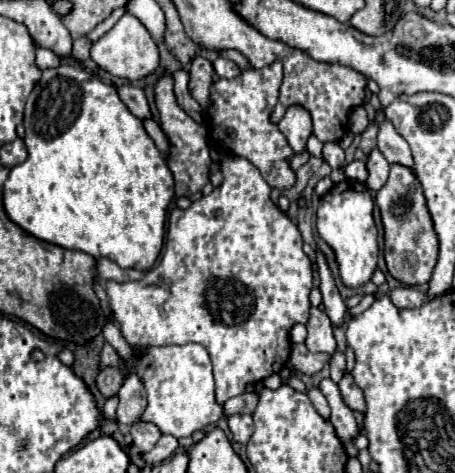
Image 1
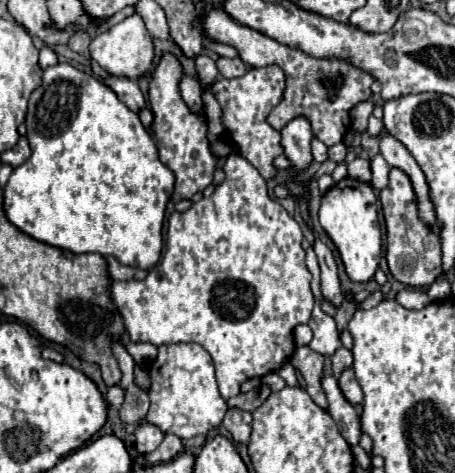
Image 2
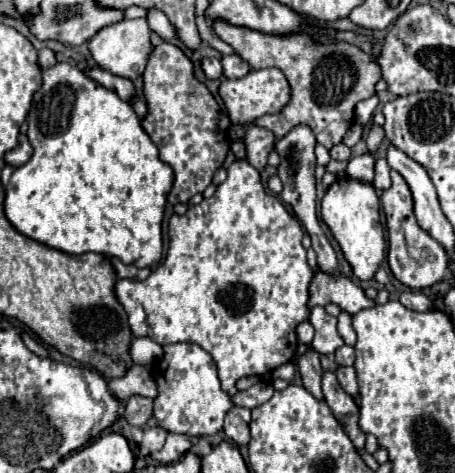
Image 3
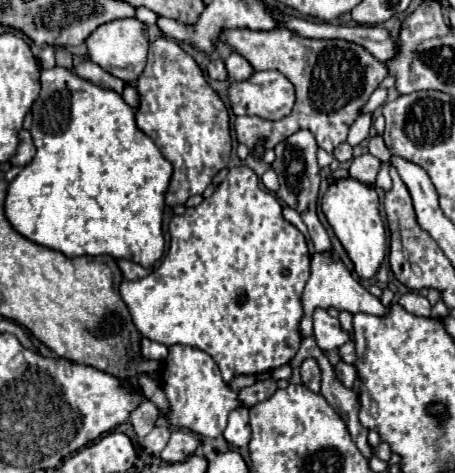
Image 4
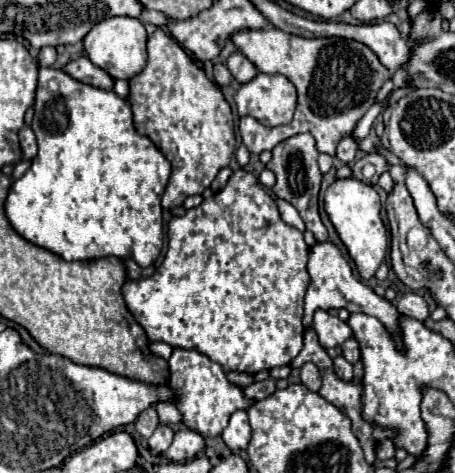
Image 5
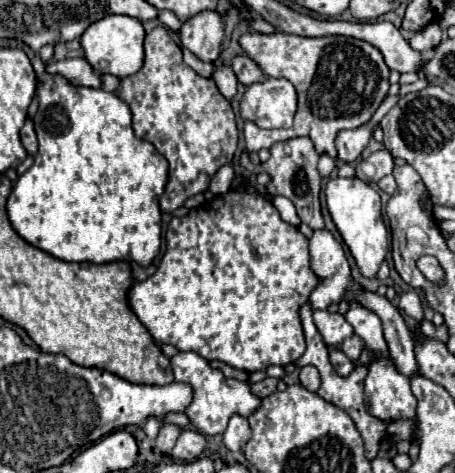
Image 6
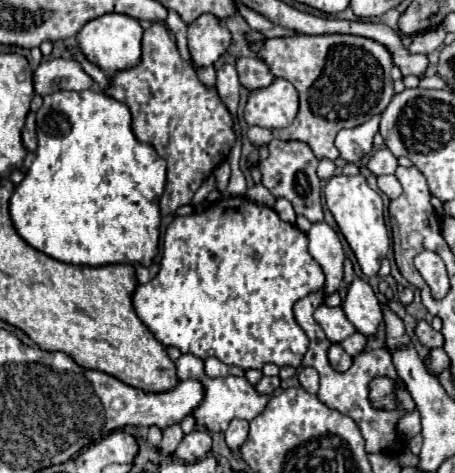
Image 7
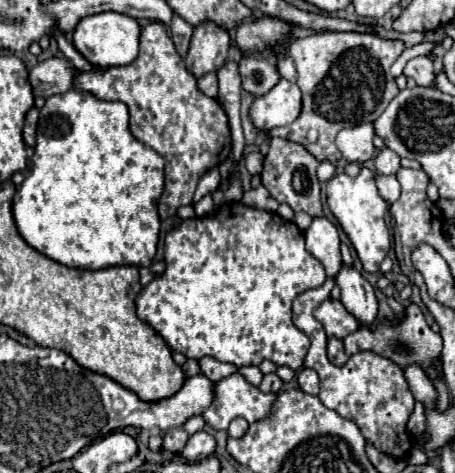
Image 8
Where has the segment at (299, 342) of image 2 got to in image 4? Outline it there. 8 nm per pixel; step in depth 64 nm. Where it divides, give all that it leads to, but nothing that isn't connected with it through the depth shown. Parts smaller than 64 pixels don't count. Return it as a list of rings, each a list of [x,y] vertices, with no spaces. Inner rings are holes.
[[[314,254],[310,268],[312,268],[312,274],[310,274],[310,280],[308,280],[304,294],[302,294],[302,304],[304,304],[304,318],[300,322],[302,338],[312,336],[312,312],[314,312],[314,308],[334,306],[336,310],[346,310],[350,314],[356,314],[356,312],[368,312],[368,314],[376,314],[376,316],[386,314],[388,308],[382,306],[382,302],[376,296],[372,296],[358,280],[354,280],[350,270],[342,262],[334,262],[328,254]]]

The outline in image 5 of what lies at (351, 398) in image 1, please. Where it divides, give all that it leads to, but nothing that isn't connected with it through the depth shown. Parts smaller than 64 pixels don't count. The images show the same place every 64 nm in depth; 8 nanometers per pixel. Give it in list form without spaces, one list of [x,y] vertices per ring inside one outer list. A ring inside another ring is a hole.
[[[338,356],[338,358],[334,360],[334,370],[336,370],[336,374],[338,374],[342,380],[346,380],[346,382],[352,380],[352,364],[346,362],[342,356]]]

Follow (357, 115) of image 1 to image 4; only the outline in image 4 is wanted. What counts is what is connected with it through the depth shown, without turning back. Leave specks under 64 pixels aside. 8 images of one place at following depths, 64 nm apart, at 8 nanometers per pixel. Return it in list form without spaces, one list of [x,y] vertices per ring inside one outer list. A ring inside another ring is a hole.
[[[378,88],[378,90],[374,90],[374,94],[370,96],[368,104],[364,104],[364,108],[362,108],[362,114],[374,112],[374,110],[376,110],[376,108],[380,108],[384,102],[386,102],[386,90],[384,90],[384,88]]]

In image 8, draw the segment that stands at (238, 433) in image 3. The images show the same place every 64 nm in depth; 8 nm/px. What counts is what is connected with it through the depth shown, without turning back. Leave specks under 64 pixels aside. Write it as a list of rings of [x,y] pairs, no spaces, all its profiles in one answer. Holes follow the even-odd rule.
[[[236,418],[228,426],[228,436],[230,438],[240,438],[240,436],[244,436],[246,430],[248,430],[248,422],[244,418]]]

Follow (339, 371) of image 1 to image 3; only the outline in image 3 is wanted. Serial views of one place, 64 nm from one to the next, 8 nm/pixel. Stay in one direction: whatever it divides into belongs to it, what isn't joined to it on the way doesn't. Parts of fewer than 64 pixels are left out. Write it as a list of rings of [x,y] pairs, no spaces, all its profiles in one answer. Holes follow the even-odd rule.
[[[342,346],[334,352],[334,358],[336,358],[336,364],[338,366],[352,366],[354,364],[354,348],[352,346]]]

